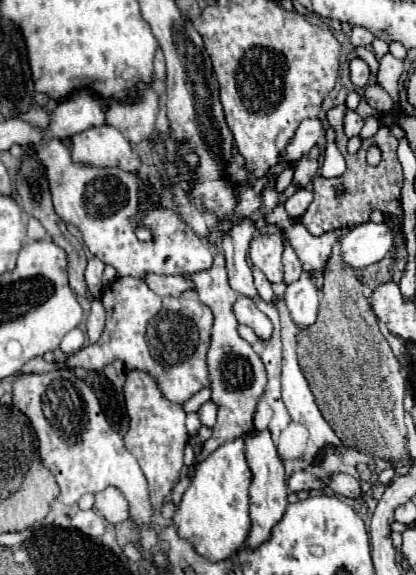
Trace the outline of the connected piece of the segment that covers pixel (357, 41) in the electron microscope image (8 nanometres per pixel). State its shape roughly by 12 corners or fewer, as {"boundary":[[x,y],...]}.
{"boundary":[[353,27],[351,43],[369,47],[373,35],[363,27]]}

